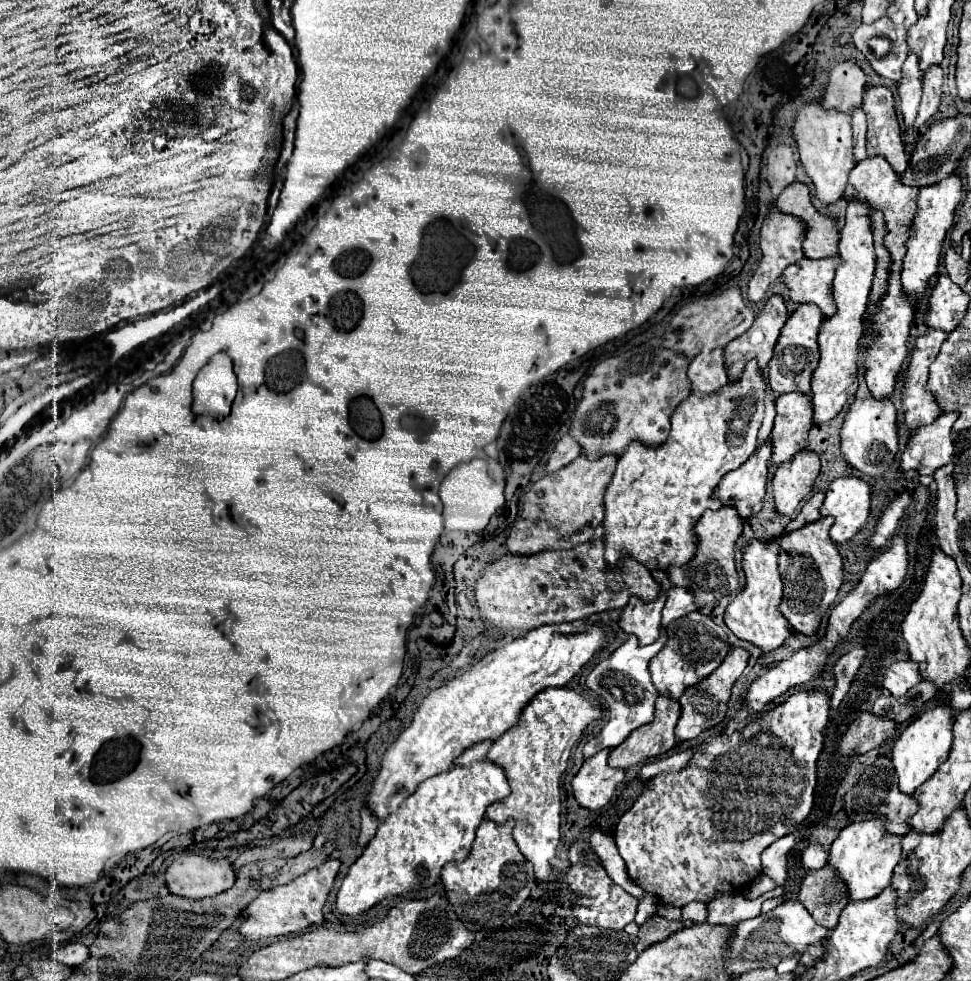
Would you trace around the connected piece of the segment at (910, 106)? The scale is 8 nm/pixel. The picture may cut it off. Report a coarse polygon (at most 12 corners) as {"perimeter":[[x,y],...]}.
{"perimeter":[[909,51],[899,81],[901,113],[913,127],[921,101],[919,57]]}

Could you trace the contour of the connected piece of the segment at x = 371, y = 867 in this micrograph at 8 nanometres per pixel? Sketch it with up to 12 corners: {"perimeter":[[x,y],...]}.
{"perimeter":[[493,741],[423,781],[349,867],[337,909],[435,885],[511,793]]}

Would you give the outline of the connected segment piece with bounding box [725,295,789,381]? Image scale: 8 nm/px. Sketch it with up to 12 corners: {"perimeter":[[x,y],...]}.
{"perimeter":[[781,295],[769,297],[751,329],[725,347],[729,379],[751,359],[761,371],[789,315]]}

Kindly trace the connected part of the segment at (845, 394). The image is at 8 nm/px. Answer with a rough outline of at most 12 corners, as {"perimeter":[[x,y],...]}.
{"perimeter":[[851,201],[819,329],[813,421],[855,395],[863,313],[875,275],[867,203]]}

